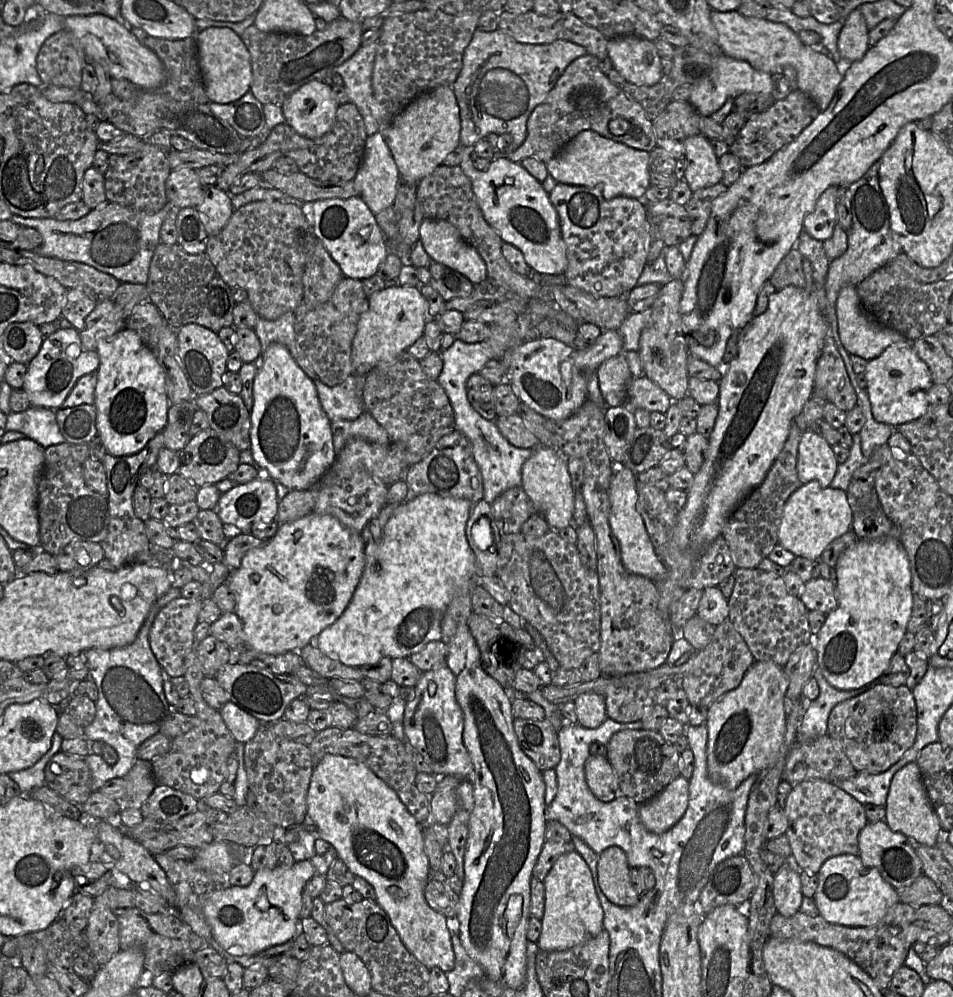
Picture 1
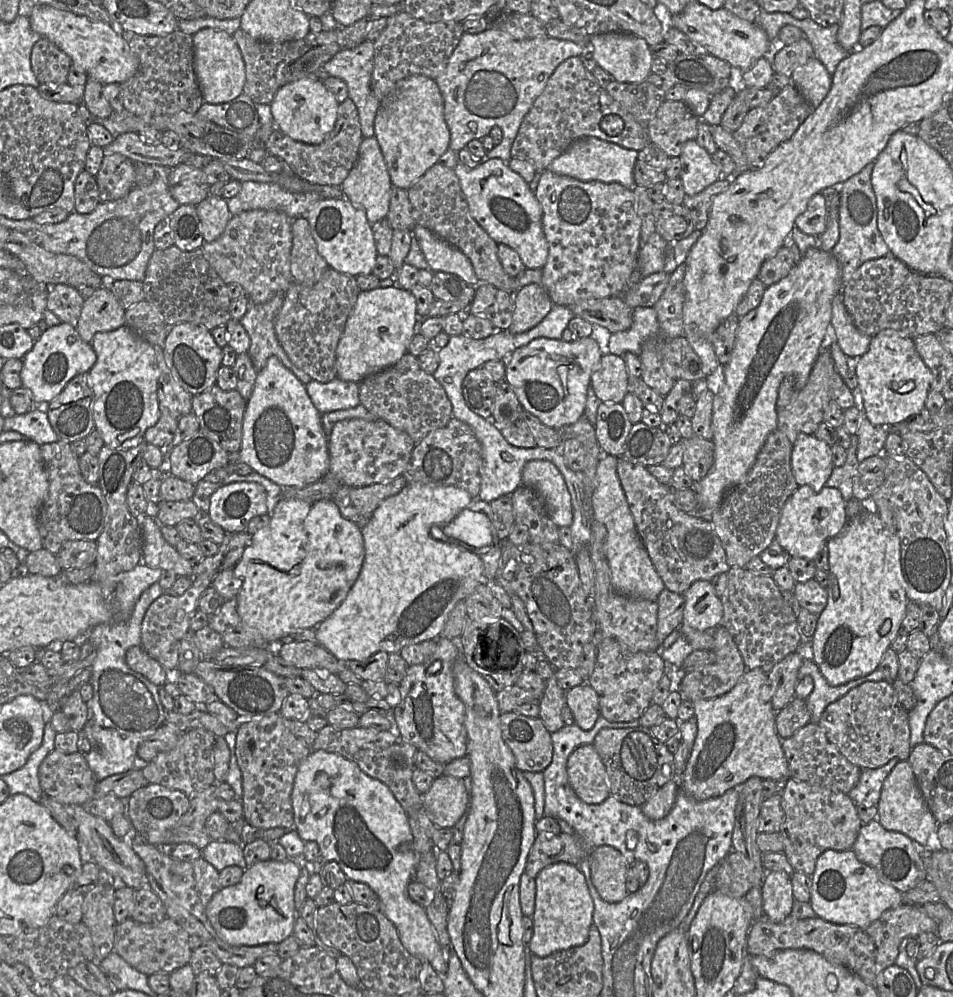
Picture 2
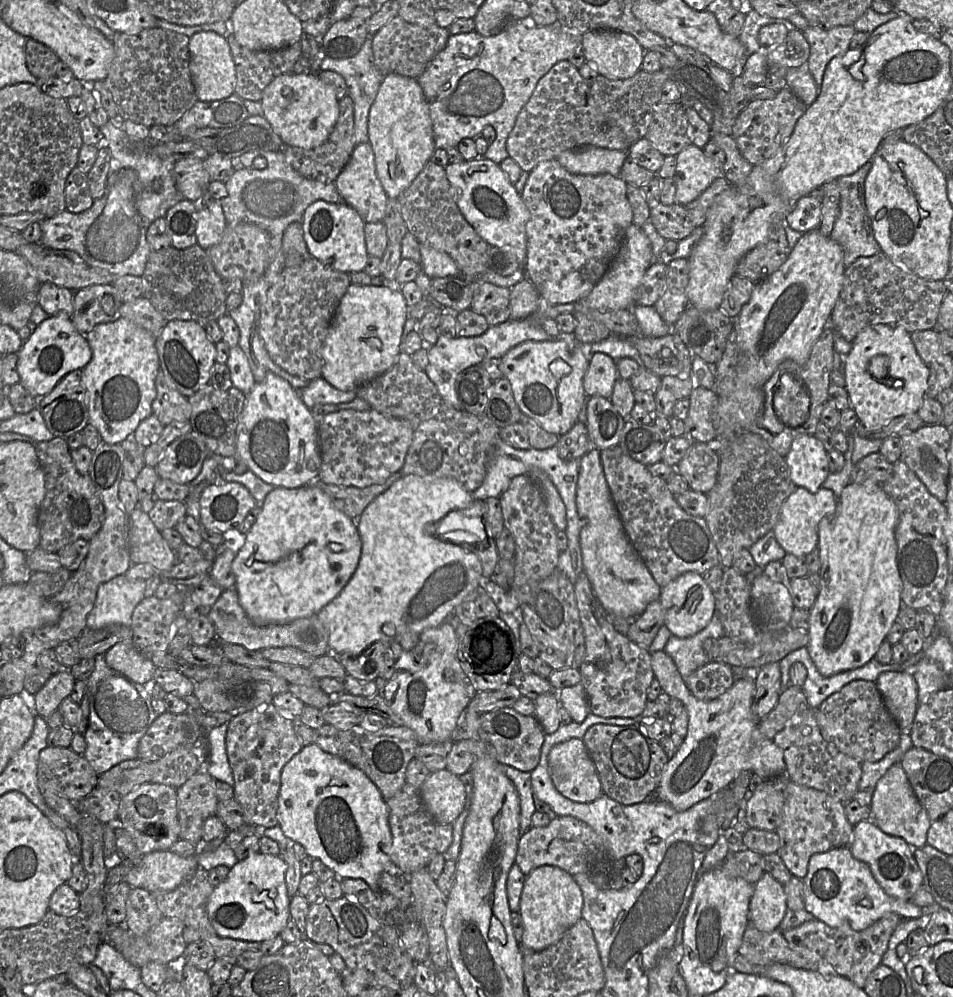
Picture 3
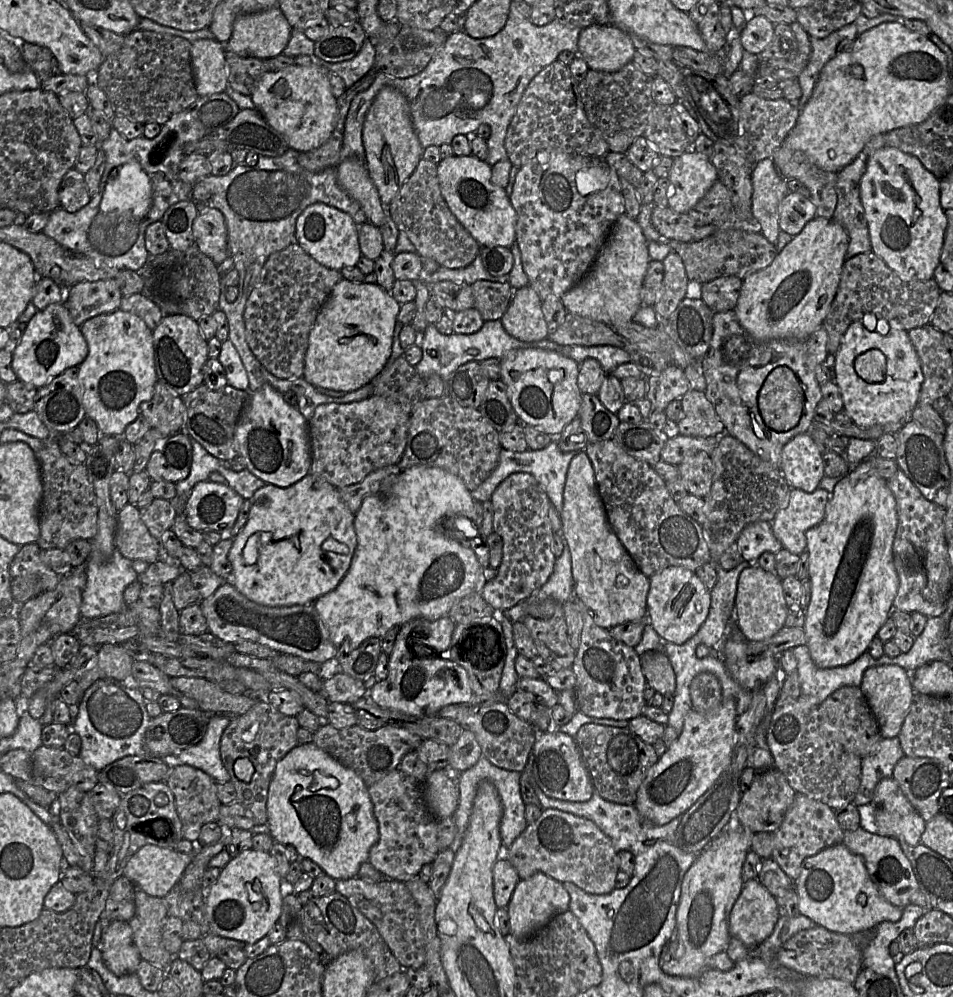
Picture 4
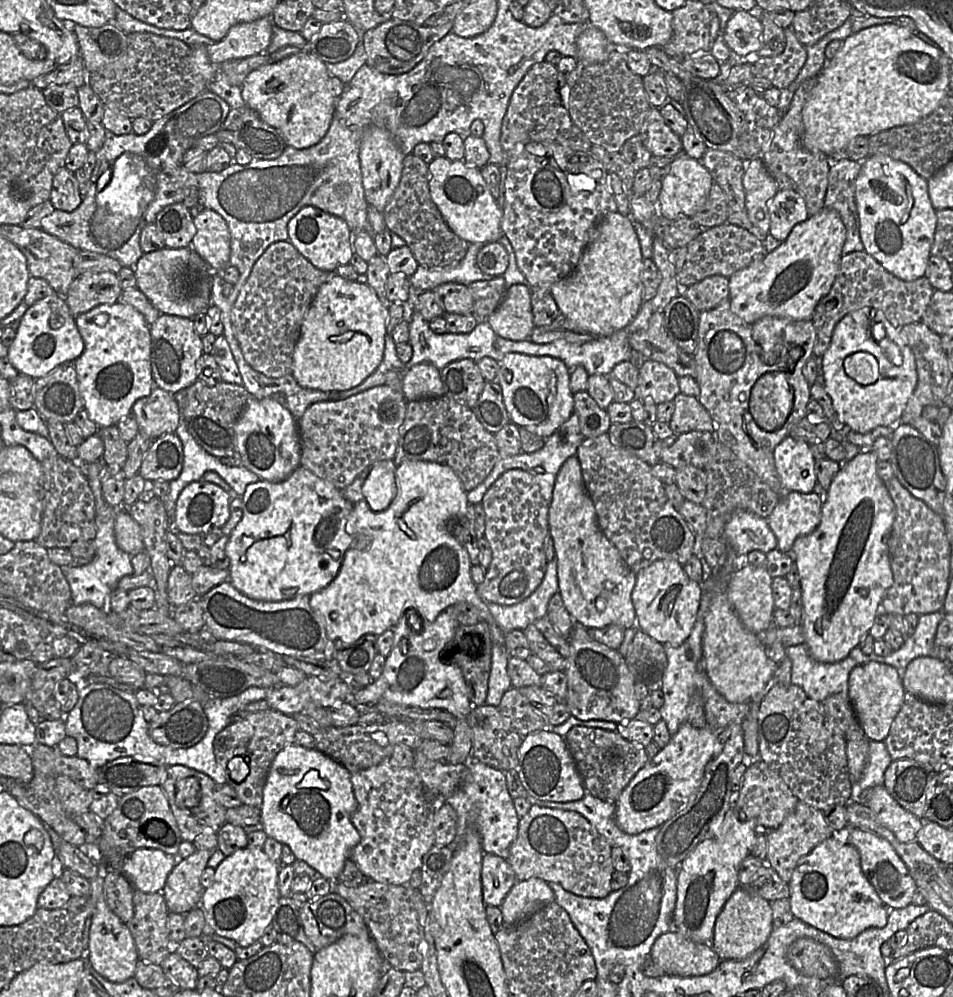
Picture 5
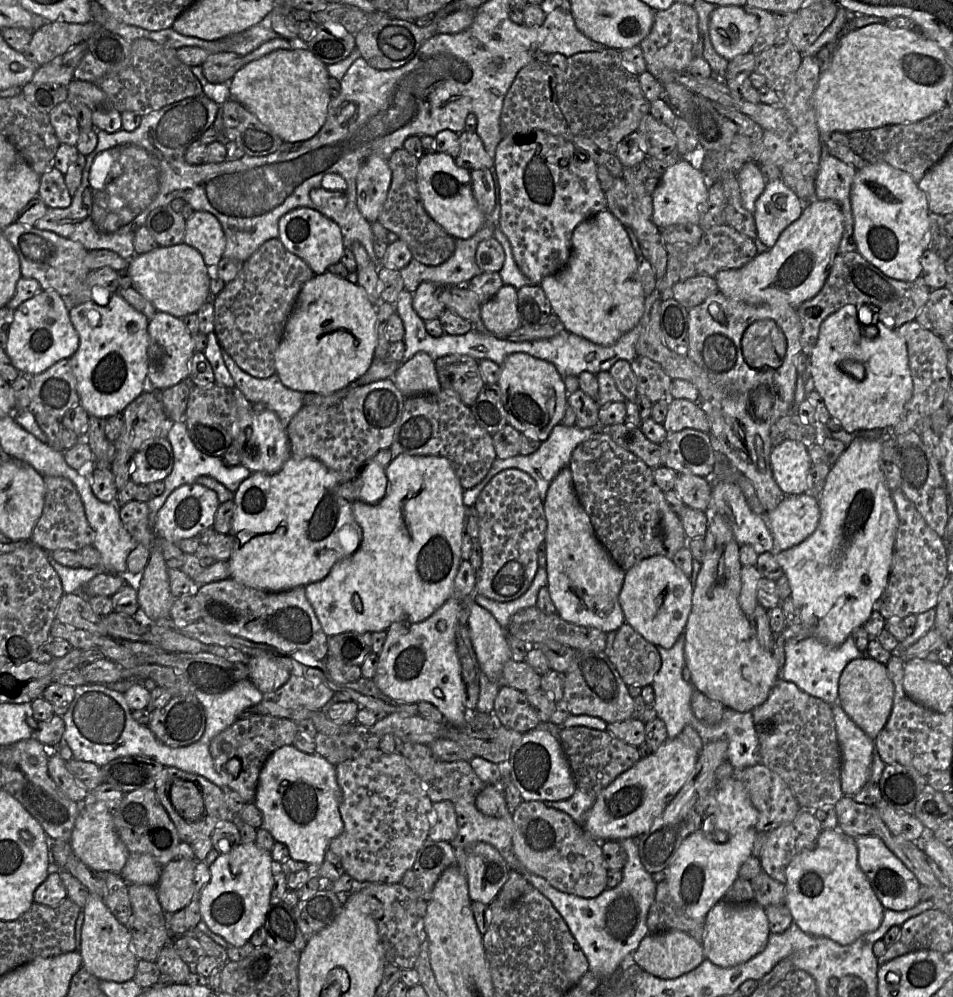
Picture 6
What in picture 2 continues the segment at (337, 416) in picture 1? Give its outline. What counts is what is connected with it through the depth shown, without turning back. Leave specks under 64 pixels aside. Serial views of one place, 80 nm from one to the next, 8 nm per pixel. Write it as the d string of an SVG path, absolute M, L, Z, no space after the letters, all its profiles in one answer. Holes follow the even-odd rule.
M339 378L327 383L312 380L305 387L312 403L321 414L353 408L360 404L359 384L356 382Z

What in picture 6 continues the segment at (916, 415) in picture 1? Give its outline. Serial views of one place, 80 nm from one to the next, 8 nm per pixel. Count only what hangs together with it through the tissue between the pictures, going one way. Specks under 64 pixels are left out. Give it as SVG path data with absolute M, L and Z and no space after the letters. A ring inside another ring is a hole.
M843 306L822 322L817 342L810 355L810 374L814 389L821 395L831 417L841 424L842 429L851 434L892 428L898 422L913 393L906 341L898 334L897 329L892 329L880 317L874 315L872 310L865 306ZM848 359L864 364L863 380L857 381L842 370L841 363Z

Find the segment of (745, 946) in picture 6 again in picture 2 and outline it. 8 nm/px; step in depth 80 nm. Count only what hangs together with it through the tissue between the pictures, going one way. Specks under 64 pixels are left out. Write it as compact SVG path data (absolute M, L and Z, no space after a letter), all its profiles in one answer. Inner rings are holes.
M783 871L767 872L762 883L763 917L783 922L795 903L791 876Z

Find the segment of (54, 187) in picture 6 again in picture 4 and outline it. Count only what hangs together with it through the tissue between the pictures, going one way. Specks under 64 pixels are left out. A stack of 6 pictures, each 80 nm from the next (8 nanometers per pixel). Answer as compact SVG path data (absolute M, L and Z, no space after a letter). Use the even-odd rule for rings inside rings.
M70 169L62 178L58 196L60 208L73 213L87 205L91 199L84 181L84 174Z

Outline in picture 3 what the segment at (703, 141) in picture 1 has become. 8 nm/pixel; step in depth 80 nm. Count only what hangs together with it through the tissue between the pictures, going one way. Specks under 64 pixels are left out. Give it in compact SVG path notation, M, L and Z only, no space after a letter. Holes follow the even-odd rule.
M688 145L676 156L675 203L686 205L698 198L710 184L722 176L720 164L707 157L703 149Z

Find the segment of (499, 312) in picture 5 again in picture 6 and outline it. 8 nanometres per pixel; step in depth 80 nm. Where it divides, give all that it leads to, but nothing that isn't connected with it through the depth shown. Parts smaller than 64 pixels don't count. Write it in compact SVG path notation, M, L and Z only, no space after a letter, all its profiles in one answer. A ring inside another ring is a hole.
M503 285L497 294L480 306L480 320L492 335L509 335L521 326L517 289Z

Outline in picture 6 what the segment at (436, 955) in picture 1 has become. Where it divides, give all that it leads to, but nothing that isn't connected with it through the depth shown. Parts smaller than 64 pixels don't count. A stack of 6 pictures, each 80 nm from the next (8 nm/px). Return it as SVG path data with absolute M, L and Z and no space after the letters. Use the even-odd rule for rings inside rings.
M285 745L273 752L263 765L253 803L262 812L262 827L276 841L288 847L290 859L307 863L310 868L317 868L324 862L330 842L343 832L344 823L339 810L341 799L336 765L316 753L307 754L292 745Z

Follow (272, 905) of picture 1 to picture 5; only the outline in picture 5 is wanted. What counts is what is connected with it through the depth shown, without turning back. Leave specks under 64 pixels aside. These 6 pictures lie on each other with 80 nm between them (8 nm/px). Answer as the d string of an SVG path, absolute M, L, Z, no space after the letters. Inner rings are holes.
M259 848L239 849L215 868L213 884L204 889L200 906L206 924L218 935L246 947L259 940L271 926L275 907L281 898L278 888L280 866Z

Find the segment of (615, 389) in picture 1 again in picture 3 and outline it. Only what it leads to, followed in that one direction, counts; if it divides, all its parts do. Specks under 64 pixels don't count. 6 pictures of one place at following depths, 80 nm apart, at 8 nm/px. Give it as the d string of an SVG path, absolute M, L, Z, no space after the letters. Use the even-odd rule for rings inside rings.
M594 353L583 378L585 393L589 396L611 398L615 382L619 379L617 361L604 353Z

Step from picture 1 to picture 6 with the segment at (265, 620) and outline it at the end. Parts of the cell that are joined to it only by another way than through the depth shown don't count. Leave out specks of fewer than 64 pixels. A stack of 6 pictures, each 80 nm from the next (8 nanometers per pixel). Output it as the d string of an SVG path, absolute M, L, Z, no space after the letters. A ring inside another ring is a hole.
M290 457L277 472L252 472L239 485L232 499L235 508L228 533L231 538L231 554L228 560L230 577L247 587L269 592L281 592L300 586L305 587L310 583L323 580L343 557L351 554L359 545L359 525L353 516L352 503L340 494L340 487L343 483L346 482L342 482L333 471L314 458L296 459Z

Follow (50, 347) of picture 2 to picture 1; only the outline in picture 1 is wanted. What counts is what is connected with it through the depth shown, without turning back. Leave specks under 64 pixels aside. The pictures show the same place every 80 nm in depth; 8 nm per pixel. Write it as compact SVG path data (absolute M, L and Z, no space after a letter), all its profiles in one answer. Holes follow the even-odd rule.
M59 328L43 340L38 354L27 364L23 388L31 406L57 410L62 405L77 380L94 373L99 367L97 351L87 350L80 339L79 331Z

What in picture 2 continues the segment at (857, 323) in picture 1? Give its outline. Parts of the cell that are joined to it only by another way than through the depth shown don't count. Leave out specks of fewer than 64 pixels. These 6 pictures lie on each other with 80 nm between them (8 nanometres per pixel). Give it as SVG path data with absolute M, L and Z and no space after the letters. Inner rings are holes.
M841 291L832 302L830 324L837 343L846 356L861 357L867 352L872 336L862 333L854 325L843 303Z

